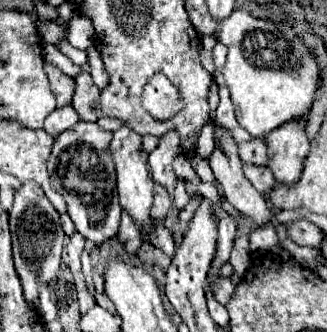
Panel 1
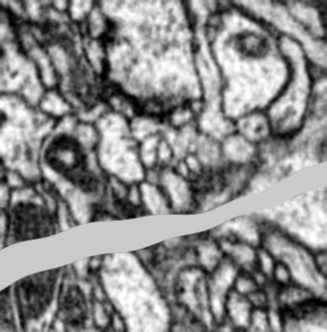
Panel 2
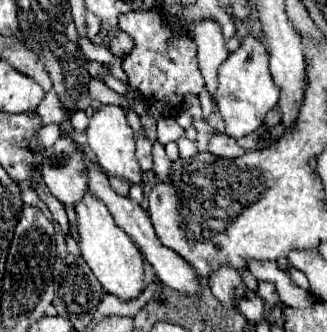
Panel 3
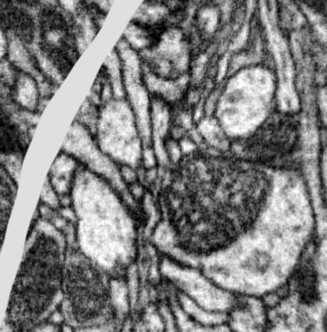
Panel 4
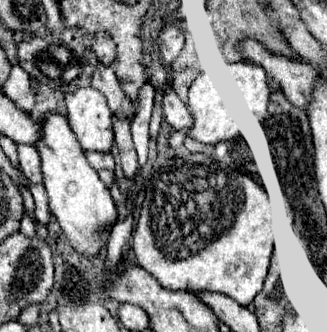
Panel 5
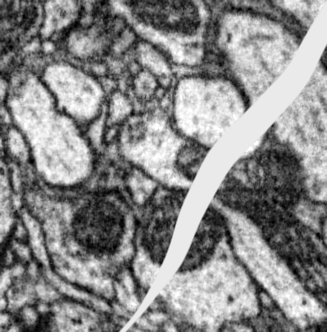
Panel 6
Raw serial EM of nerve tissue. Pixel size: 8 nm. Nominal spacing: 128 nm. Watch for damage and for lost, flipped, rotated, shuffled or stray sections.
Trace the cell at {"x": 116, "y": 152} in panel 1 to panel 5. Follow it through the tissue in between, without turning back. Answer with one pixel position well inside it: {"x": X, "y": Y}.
{"x": 90, "y": 116}

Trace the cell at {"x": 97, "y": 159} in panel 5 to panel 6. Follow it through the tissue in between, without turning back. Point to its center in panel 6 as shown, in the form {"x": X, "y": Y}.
{"x": 120, "y": 107}

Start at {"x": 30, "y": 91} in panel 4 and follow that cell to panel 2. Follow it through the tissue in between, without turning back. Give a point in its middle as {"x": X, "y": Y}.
{"x": 54, "y": 104}

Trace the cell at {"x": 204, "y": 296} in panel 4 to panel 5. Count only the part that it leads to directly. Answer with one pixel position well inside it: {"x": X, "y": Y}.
{"x": 244, "y": 324}

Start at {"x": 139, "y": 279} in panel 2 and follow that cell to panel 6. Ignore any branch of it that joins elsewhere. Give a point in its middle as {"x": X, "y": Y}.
{"x": 62, "y": 156}

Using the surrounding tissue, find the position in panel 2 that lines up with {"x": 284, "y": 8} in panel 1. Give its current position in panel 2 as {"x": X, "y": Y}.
{"x": 282, "y": 4}

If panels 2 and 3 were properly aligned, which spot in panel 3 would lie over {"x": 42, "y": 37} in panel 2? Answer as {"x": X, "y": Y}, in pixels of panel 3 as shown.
{"x": 48, "y": 53}

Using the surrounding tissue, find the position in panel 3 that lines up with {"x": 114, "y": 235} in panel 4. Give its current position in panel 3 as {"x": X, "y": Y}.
{"x": 107, "y": 233}

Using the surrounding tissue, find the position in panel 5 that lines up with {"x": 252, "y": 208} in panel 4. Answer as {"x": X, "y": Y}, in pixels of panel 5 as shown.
{"x": 239, "y": 209}

